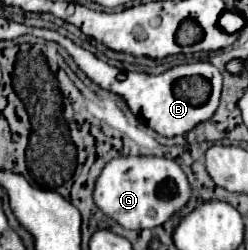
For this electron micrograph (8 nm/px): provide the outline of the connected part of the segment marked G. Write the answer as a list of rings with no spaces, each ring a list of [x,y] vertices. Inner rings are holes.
[[[131,157],[111,159],[95,181],[95,205],[125,229],[147,229],[163,225],[175,211],[189,201],[189,183],[183,169],[167,157]]]

